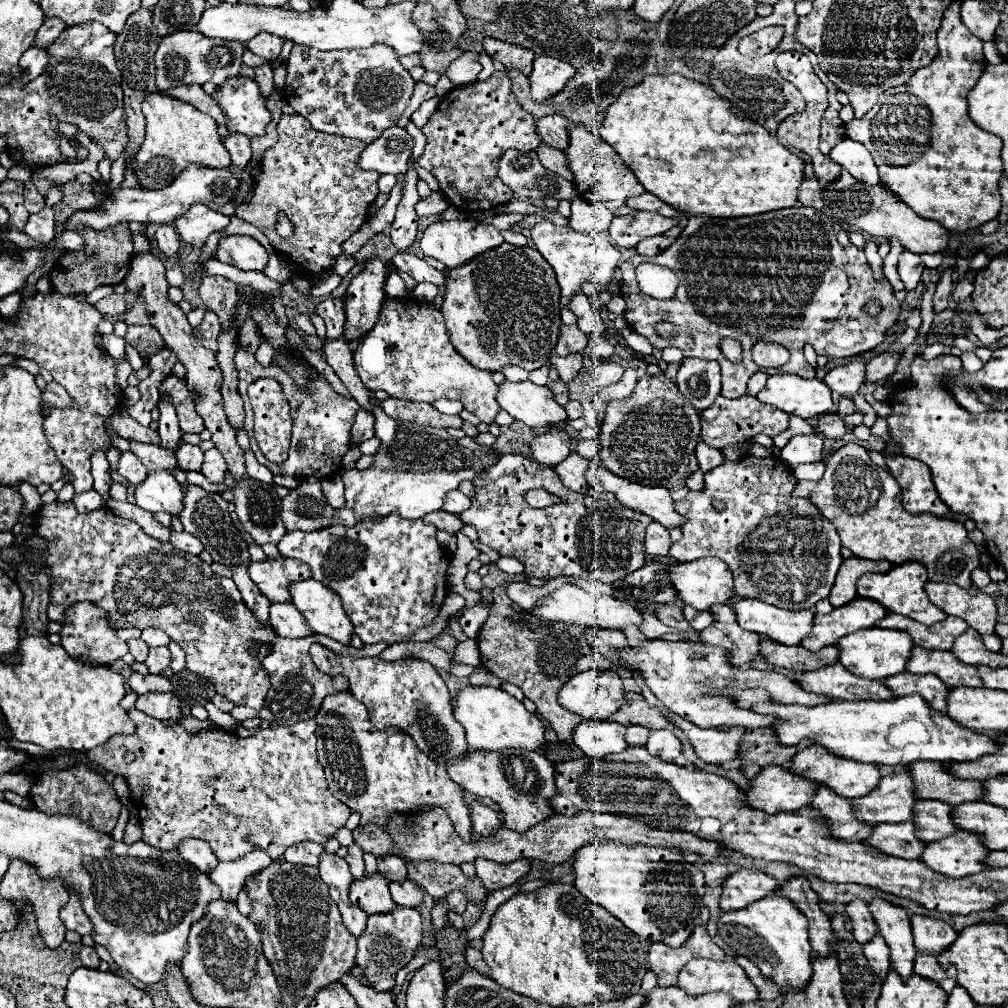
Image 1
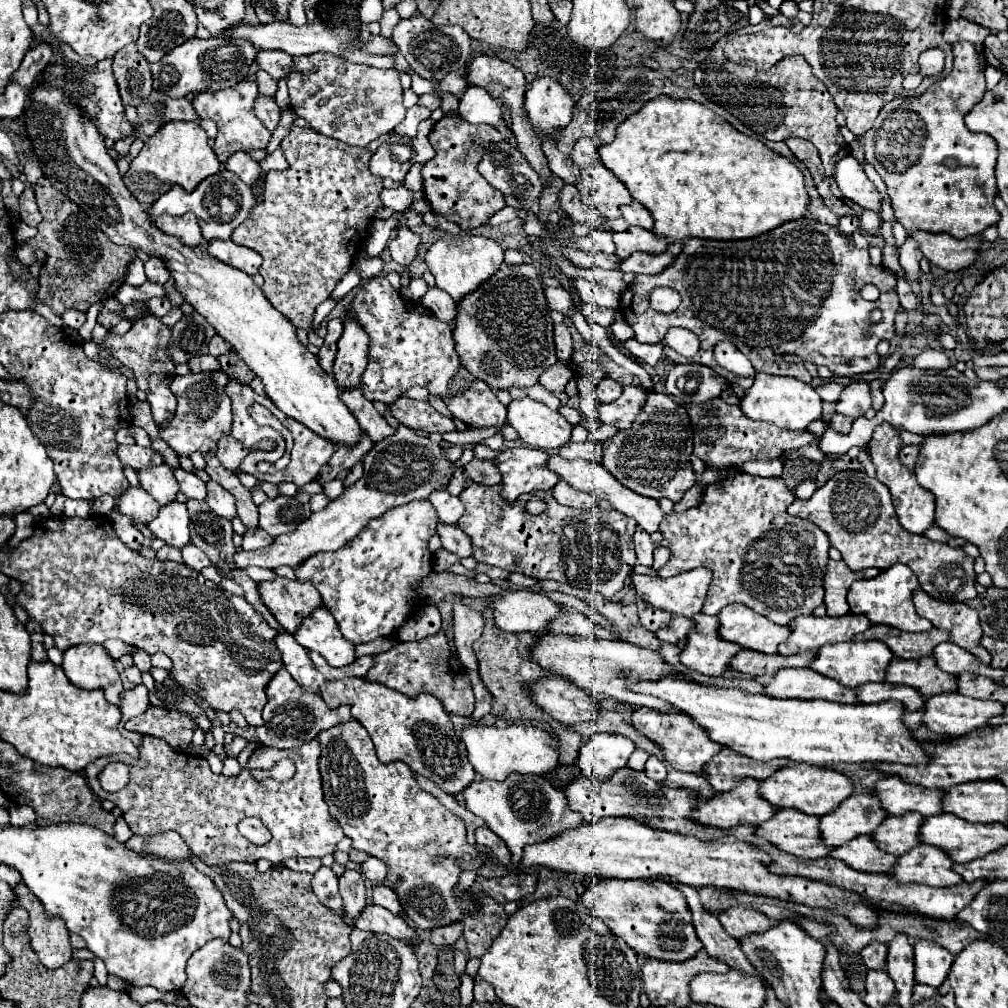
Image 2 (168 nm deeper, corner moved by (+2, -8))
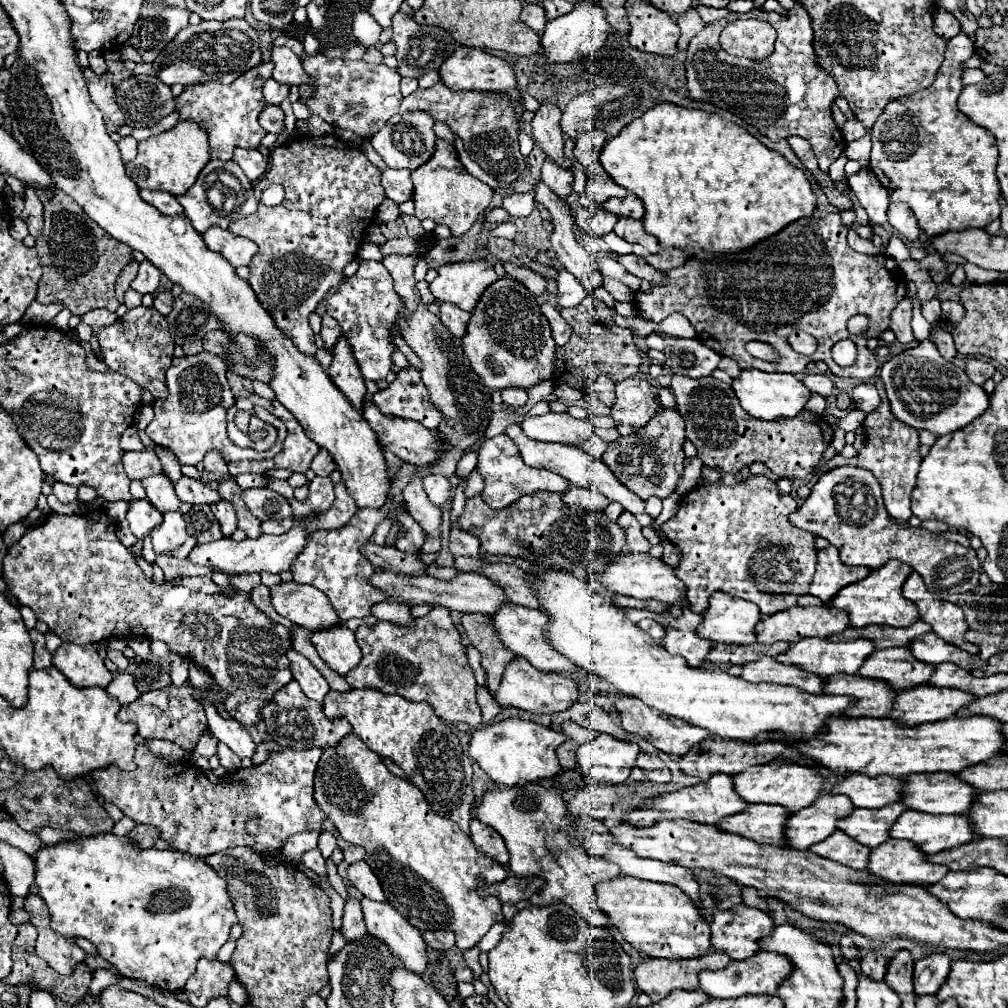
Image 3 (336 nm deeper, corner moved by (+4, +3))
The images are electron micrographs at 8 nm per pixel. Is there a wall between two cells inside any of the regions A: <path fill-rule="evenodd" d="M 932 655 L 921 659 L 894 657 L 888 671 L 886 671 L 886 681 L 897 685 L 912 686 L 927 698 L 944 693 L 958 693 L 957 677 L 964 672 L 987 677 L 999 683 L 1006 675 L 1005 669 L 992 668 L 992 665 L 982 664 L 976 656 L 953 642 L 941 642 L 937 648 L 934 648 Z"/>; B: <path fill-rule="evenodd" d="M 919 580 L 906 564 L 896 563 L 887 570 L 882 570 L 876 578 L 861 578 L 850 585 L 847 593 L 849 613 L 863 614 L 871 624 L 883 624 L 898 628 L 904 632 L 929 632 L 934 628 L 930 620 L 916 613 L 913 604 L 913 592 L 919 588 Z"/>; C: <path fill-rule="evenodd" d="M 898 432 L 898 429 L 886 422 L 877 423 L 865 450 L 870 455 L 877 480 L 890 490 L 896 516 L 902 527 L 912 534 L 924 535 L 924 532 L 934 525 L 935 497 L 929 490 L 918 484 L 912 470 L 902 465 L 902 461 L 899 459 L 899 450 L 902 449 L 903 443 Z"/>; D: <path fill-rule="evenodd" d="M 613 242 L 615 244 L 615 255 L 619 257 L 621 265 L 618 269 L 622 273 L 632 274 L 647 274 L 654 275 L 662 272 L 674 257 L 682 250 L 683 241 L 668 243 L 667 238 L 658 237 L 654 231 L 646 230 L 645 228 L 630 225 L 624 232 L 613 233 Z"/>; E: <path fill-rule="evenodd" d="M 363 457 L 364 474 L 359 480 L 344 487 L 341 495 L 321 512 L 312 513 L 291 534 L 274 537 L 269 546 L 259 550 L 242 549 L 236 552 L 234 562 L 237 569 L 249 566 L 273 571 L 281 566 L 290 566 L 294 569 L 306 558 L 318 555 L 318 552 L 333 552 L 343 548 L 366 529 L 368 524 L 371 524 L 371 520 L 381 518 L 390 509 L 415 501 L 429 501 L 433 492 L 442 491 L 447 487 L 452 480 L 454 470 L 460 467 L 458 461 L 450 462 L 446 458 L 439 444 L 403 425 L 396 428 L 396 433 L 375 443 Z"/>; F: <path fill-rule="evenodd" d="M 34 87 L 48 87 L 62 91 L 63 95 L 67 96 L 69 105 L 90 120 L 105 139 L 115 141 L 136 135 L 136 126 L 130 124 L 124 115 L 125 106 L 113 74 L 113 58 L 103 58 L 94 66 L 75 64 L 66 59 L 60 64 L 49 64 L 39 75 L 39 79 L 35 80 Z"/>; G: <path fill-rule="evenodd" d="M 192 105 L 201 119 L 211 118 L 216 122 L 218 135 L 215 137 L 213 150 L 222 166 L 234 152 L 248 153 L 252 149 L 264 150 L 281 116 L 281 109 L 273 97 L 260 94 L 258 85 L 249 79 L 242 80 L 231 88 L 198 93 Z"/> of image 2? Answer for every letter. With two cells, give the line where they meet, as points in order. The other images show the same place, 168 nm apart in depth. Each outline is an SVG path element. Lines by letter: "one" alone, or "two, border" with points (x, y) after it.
A: two, border (933, 656), (936, 663), (944, 671), (956, 677)
B: one
C: one
D: two, border (668, 243), (664, 251), (655, 253), (638, 250), (620, 260)
E: one
F: one
G: two, border (259, 93), (253, 102), (254, 114), (271, 132)

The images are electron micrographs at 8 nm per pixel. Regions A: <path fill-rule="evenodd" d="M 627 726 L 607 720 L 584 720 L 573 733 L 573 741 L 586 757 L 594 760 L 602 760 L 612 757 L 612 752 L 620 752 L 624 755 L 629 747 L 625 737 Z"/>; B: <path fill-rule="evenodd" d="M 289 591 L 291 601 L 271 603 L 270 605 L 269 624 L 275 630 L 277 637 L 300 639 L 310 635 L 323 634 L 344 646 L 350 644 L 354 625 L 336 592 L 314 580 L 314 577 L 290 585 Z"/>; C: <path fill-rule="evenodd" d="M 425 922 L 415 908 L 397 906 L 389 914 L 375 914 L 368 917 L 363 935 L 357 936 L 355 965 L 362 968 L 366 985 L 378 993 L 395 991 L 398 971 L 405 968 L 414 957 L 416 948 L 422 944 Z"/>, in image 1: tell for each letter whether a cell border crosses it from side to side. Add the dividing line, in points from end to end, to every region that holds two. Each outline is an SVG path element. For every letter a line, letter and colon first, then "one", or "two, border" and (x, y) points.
A: one
B: two, border (291, 601), (299, 611), (304, 622), (315, 633)
C: one

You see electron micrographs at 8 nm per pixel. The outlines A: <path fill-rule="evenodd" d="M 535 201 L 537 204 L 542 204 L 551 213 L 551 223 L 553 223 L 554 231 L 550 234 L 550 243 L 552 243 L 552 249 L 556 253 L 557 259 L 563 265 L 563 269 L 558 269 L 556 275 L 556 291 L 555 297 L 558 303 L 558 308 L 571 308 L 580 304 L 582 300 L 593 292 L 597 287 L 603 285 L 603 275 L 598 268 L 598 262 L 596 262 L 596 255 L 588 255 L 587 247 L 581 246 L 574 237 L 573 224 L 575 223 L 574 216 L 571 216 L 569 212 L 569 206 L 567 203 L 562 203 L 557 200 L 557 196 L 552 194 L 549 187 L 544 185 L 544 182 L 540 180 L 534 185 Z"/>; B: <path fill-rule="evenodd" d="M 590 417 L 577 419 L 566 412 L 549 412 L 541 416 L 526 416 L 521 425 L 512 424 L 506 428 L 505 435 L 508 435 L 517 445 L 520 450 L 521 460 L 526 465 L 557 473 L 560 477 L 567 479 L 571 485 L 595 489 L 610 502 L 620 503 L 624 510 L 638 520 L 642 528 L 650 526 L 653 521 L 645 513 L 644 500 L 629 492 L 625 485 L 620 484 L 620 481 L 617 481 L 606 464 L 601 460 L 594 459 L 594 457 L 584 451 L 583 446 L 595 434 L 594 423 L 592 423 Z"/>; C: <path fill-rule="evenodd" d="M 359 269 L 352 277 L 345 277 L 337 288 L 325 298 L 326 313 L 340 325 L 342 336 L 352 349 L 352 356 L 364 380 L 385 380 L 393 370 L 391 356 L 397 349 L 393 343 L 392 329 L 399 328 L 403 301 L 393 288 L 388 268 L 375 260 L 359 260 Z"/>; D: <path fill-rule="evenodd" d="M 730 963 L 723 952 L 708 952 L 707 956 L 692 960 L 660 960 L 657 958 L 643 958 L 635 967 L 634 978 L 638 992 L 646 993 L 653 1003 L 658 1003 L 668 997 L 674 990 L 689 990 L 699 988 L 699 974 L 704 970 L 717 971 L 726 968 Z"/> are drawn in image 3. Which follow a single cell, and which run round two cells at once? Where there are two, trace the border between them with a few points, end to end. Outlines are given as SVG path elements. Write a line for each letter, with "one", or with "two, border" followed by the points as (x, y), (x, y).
A: two, border (563, 268), (576, 280), (589, 293)
B: two, border (521, 425), (521, 429), (528, 436), (536, 440), (568, 444), (582, 448)
C: one
D: one

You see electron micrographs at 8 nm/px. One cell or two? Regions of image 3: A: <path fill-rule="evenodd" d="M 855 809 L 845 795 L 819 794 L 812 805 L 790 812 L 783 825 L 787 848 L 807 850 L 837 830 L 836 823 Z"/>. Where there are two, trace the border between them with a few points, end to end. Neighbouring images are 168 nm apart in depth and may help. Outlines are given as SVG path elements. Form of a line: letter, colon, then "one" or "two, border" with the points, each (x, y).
A: one

